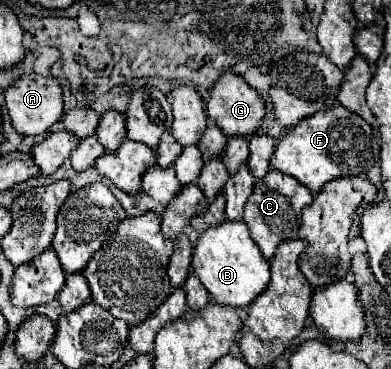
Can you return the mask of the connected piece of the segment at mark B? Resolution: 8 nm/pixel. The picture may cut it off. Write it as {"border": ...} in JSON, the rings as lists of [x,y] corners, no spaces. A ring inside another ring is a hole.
{"border":[[[223,221],[221,225],[205,229],[197,239],[191,265],[205,289],[221,305],[245,307],[269,283],[269,261],[261,255],[255,241],[251,241],[249,229],[243,221]]]}

